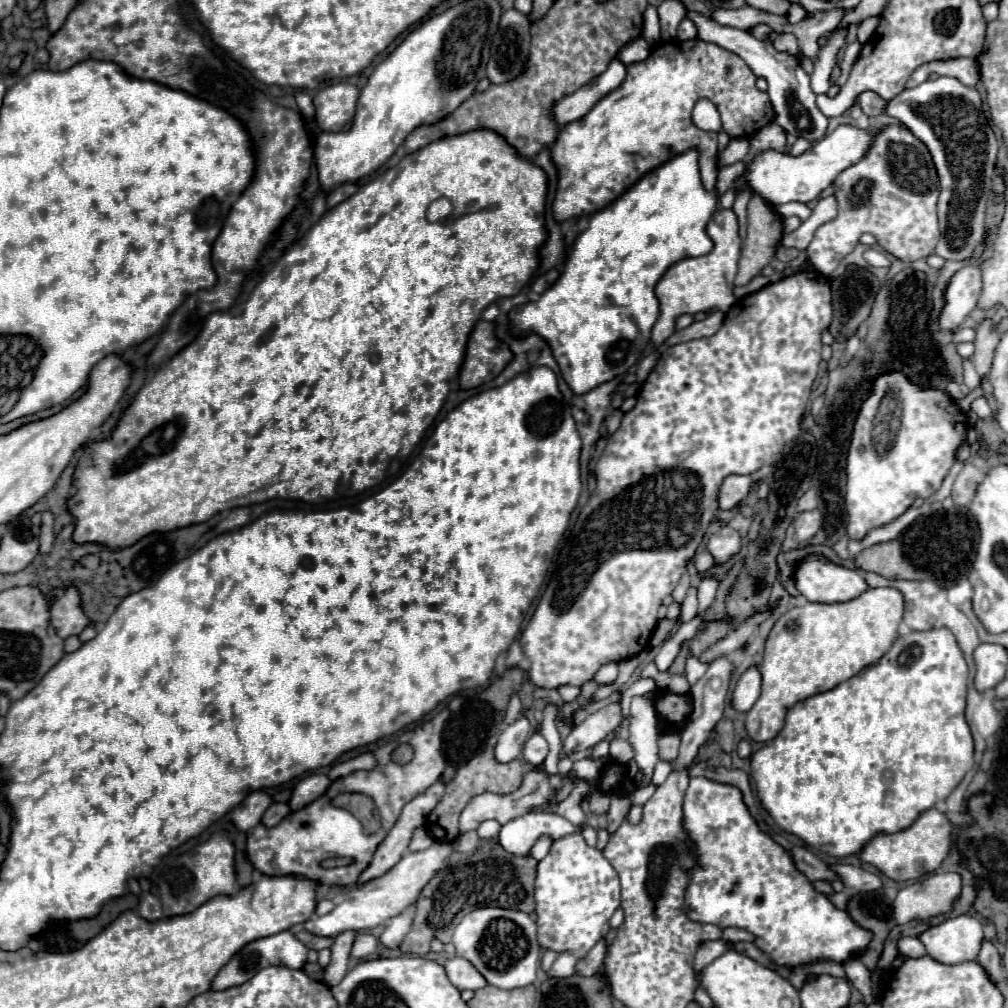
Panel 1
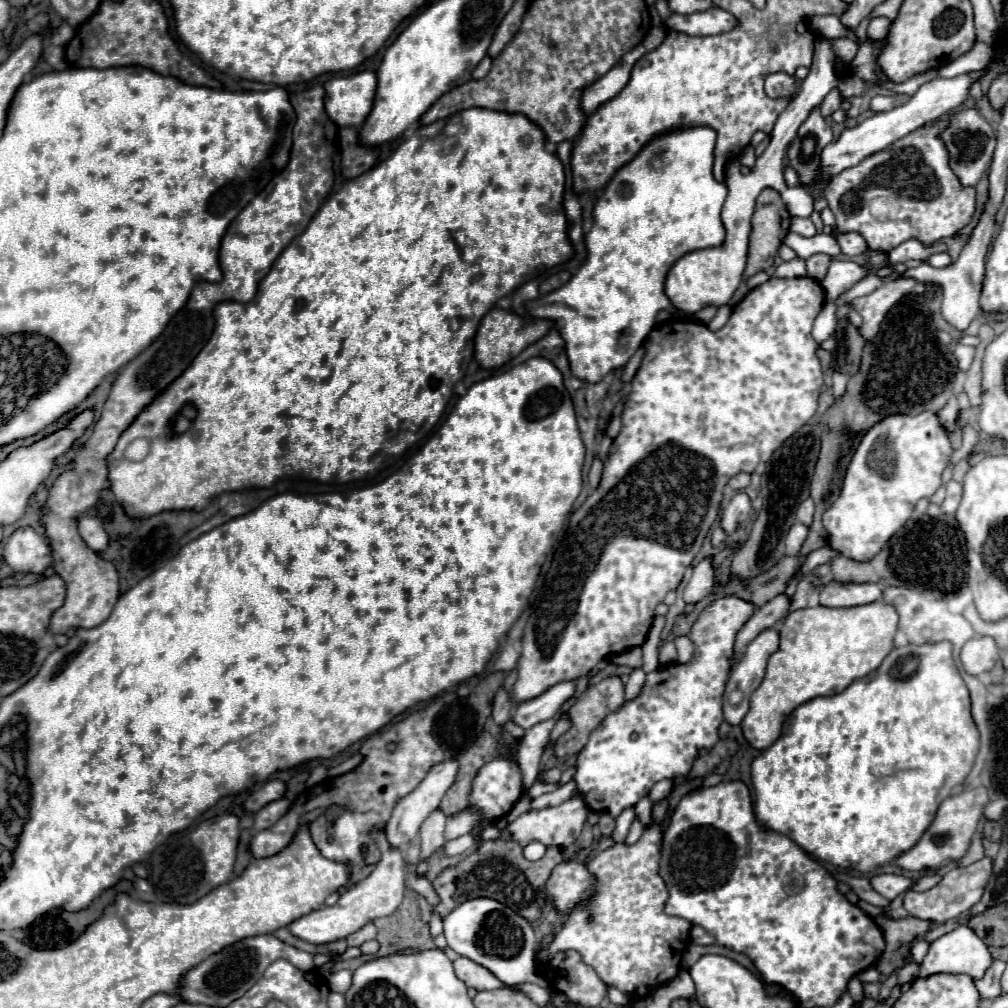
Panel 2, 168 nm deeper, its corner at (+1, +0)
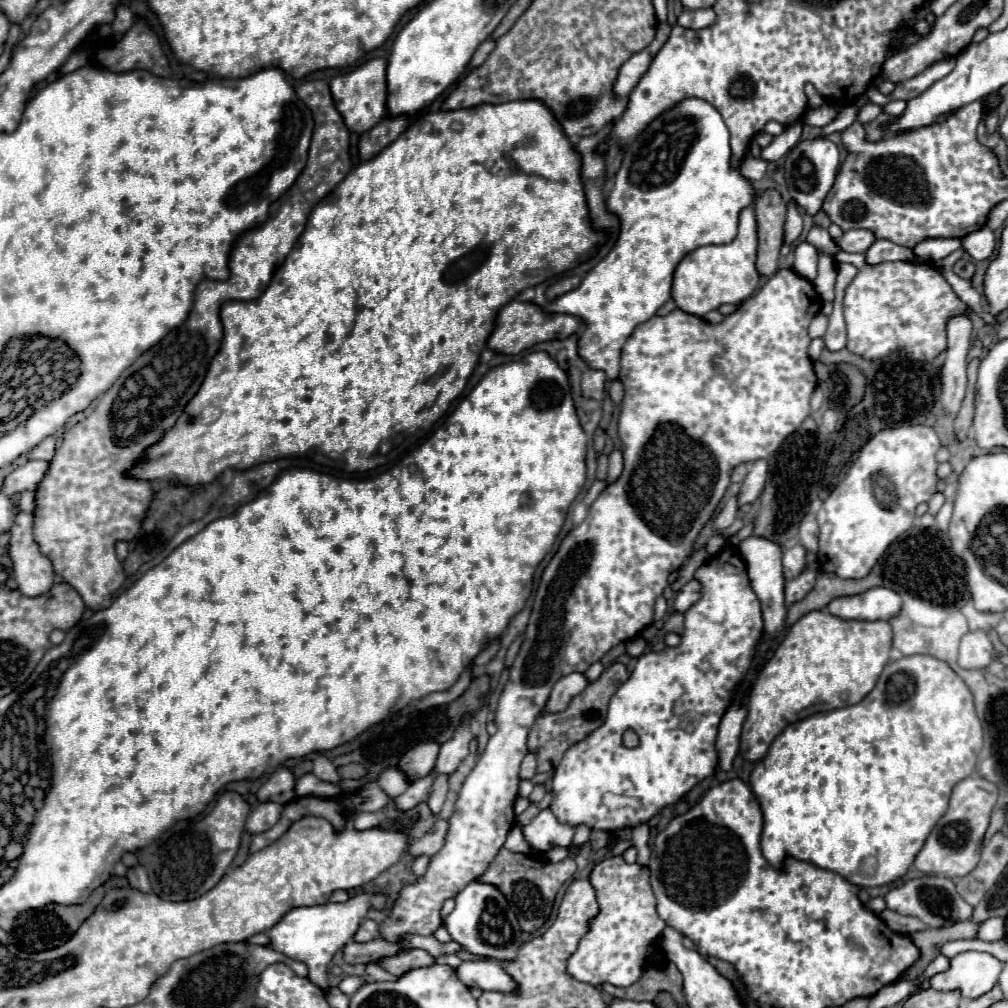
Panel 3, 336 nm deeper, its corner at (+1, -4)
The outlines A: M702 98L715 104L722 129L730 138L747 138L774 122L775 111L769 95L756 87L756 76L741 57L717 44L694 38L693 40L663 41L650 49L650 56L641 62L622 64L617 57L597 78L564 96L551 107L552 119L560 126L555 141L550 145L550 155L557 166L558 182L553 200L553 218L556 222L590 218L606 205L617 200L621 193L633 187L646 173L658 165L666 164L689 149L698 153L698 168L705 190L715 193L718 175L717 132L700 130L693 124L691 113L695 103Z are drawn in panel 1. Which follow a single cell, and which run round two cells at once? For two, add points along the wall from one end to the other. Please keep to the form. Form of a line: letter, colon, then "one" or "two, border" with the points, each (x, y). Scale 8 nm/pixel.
A: two, border (626, 65), (624, 78), (618, 86), (609, 91), (586, 114), (560, 127)

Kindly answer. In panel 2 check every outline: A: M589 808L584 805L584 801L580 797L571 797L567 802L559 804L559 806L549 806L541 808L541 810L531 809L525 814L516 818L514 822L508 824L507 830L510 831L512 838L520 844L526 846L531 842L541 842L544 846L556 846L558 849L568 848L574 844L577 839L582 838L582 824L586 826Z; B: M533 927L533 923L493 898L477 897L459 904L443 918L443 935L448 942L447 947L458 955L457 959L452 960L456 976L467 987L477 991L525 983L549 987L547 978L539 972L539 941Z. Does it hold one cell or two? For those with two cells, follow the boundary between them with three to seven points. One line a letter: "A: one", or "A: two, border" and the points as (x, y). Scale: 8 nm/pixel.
A: one
B: two, border (458, 956), (469, 957), (483, 965), (507, 986)

